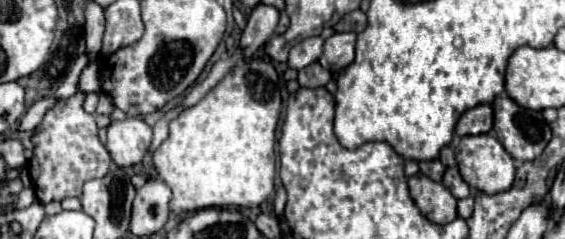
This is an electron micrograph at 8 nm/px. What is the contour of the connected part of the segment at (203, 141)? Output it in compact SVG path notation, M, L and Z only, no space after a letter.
M253 59L253 61L239 61L227 77L213 89L209 91L197 105L185 109L177 119L171 121L169 125L169 137L153 151L153 165L159 173L159 179L167 181L167 185L173 191L171 199L171 211L175 213L189 213L189 211L199 211L205 207L259 207L271 193L273 193L273 179L275 179L275 129L279 123L279 113L281 113L281 93L279 93L279 75L271 61L267 59Z

